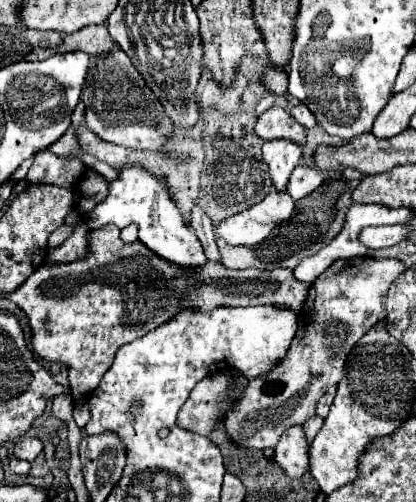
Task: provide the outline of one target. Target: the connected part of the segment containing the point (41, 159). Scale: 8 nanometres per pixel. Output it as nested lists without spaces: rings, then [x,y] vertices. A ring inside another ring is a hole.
[[[45,150],[45,152],[39,152],[37,158],[33,160],[33,164],[25,176],[25,182],[29,186],[49,182],[55,186],[73,188],[84,168],[84,163],[78,158],[67,160]]]

